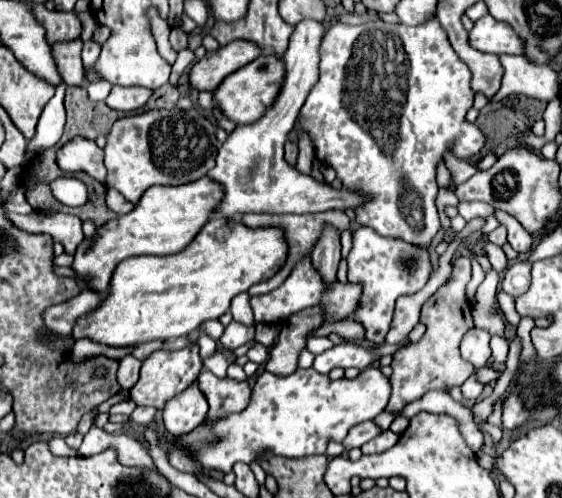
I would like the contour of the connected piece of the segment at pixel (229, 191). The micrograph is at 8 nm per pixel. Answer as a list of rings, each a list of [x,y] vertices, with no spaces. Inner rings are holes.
[[[304,20],[296,26],[296,32],[290,38],[290,46],[288,52],[284,54],[284,66],[286,66],[286,74],[284,74],[284,84],[280,88],[280,96],[276,96],[276,104],[272,104],[270,112],[266,112],[266,118],[256,120],[252,124],[246,126],[238,126],[228,140],[222,144],[222,148],[216,154],[216,166],[208,172],[208,178],[212,178],[214,182],[218,182],[224,188],[224,196],[218,202],[218,206],[214,208],[214,212],[222,214],[222,218],[230,220],[234,218],[234,214],[246,214],[246,212],[266,212],[266,214],[312,214],[312,212],[326,212],[332,208],[340,208],[344,210],[348,208],[356,208],[358,204],[364,202],[362,196],[354,194],[354,192],[346,192],[342,190],[334,190],[328,184],[318,184],[316,180],[312,180],[306,174],[300,174],[296,168],[292,168],[286,160],[284,160],[284,144],[288,140],[288,132],[294,128],[294,122],[300,114],[300,108],[310,92],[310,88],[314,86],[314,82],[318,80],[318,62],[320,62],[320,42],[322,42],[322,34],[324,34],[324,24],[314,22],[314,20]]]

